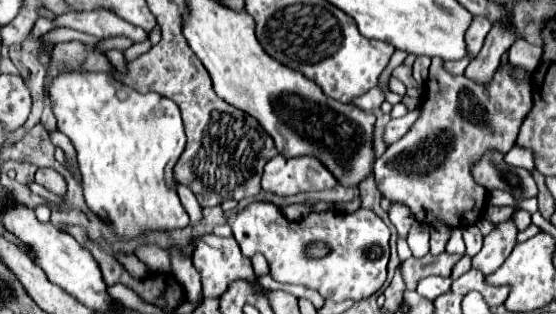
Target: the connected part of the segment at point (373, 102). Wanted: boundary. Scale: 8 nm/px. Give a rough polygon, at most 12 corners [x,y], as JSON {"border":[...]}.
{"border":[[378,87],[354,101],[364,111],[380,107],[384,95]]}

